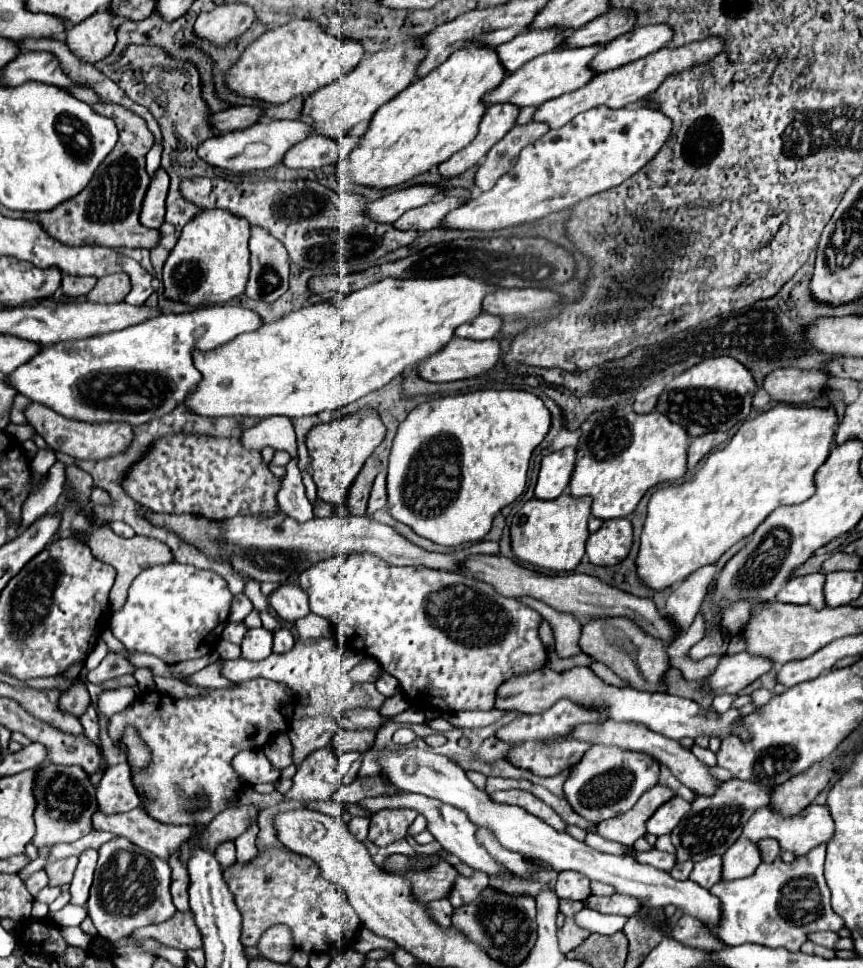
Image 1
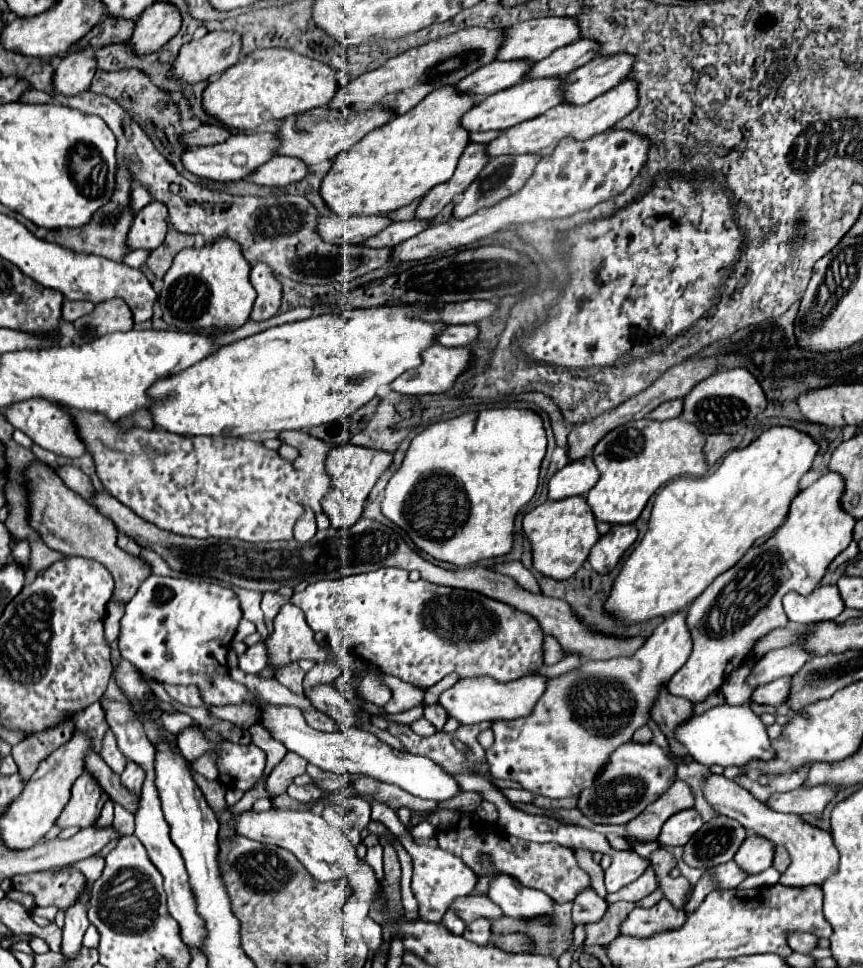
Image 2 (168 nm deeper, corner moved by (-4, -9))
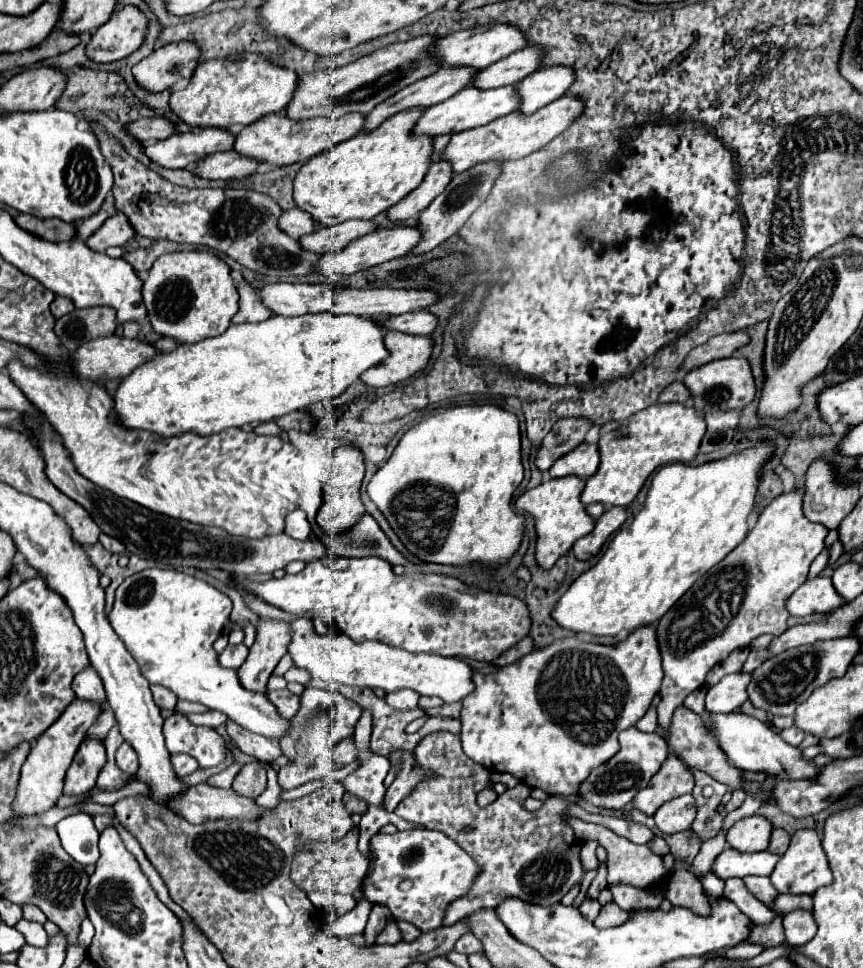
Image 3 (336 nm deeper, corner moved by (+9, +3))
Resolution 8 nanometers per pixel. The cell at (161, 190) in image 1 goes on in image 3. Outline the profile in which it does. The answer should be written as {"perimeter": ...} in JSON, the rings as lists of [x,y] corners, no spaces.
{"perimeter":[[[115,213],[87,239],[87,247],[91,251],[105,251],[109,247],[121,247],[129,239],[133,239],[133,227],[129,227],[125,215]]]}

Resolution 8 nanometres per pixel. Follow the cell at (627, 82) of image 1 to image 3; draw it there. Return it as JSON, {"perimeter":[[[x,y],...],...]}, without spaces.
{"perimeter":[[[557,99],[545,107],[541,107],[539,111],[535,111],[533,115],[521,115],[521,113],[509,113],[503,119],[497,119],[485,127],[475,127],[473,131],[461,131],[461,135],[451,135],[447,147],[441,153],[433,153],[431,161],[449,161],[451,163],[451,171],[453,173],[463,173],[471,167],[475,167],[477,163],[485,163],[485,161],[509,161],[509,159],[523,159],[531,153],[535,153],[537,149],[545,147],[545,143],[549,143],[553,137],[557,137],[561,131],[565,131],[565,127],[569,127],[569,123],[573,121],[573,115],[577,115],[577,111],[581,111],[581,103],[577,103],[577,99]]]}

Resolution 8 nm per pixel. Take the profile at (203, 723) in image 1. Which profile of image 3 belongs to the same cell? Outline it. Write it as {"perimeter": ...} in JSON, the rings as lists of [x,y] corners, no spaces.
{"perimeter":[[[171,755],[171,765],[173,765],[175,775],[179,775],[179,777],[185,777],[185,775],[193,773],[195,769],[199,769],[199,763],[189,755]]]}

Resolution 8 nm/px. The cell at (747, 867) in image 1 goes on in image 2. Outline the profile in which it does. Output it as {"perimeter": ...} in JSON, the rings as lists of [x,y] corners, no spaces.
{"perimeter":[[[748,835],[738,853],[734,855],[734,861],[746,875],[758,875],[764,869],[772,865],[774,857],[774,845],[760,835]]]}

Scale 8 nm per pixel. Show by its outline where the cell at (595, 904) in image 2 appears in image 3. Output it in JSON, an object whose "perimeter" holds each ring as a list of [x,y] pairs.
{"perimeter":[[[585,899],[585,901],[581,903],[581,907],[579,907],[581,915],[583,915],[587,921],[591,921],[591,923],[593,923],[593,919],[599,915],[599,909],[601,909],[599,901],[593,901],[593,899]]]}

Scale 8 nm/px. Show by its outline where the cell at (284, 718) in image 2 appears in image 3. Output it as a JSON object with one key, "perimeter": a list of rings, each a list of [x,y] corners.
{"perimeter":[[[145,569],[141,573],[127,577],[117,587],[109,621],[115,633],[119,635],[119,639],[125,643],[125,647],[133,655],[133,659],[139,663],[141,673],[149,683],[171,689],[177,695],[177,699],[203,703],[209,709],[221,711],[229,719],[239,723],[243,729],[279,739],[281,735],[285,735],[285,727],[289,727],[289,721],[277,715],[277,709],[265,699],[265,693],[253,695],[251,691],[243,691],[241,683],[237,683],[237,671],[223,669],[217,663],[213,641],[223,633],[221,627],[229,621],[229,613],[231,613],[231,599],[225,593],[211,587],[209,583],[195,579],[191,575],[179,573],[179,571],[171,571],[171,569]]]}

